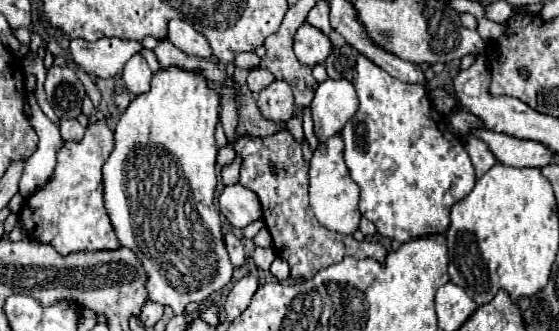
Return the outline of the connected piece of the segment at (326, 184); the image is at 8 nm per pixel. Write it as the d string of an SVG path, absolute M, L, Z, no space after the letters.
M336 133L336 137L330 137L328 141L320 143L314 151L314 157L310 159L310 207L316 215L316 219L330 231L352 235L360 225L360 211L358 211L358 197L360 187L352 181L348 167L344 165L344 141L342 133Z

